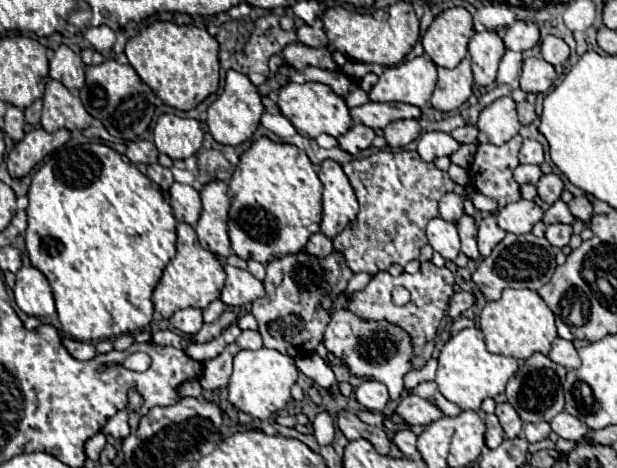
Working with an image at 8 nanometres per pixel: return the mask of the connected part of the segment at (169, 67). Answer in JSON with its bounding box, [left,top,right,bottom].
[125,21,219,111]

